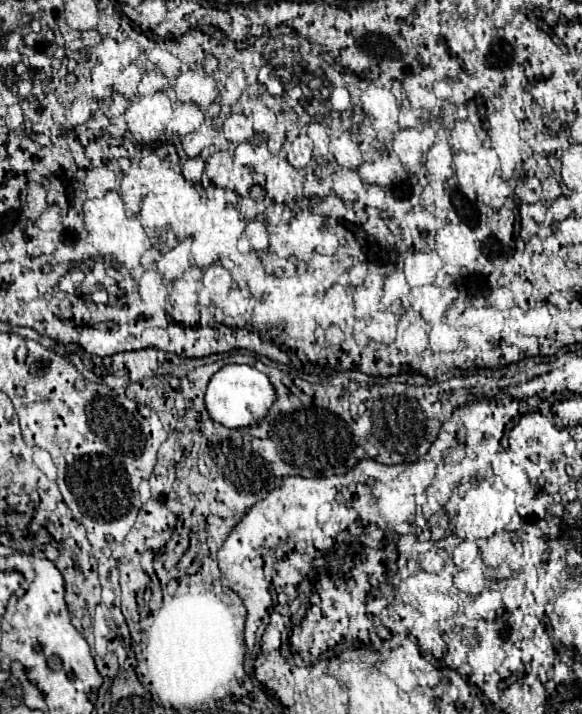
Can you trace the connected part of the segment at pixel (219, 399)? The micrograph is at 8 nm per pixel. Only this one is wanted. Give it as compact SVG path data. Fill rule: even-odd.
M228 364L220 368L206 390L206 410L210 418L226 428L248 428L260 424L276 400L276 390L266 374L246 364Z

